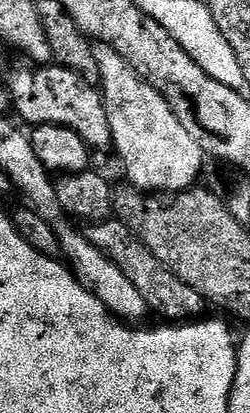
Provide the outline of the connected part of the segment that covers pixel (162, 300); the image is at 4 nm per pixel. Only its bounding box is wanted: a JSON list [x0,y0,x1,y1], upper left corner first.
[84,220,208,324]

